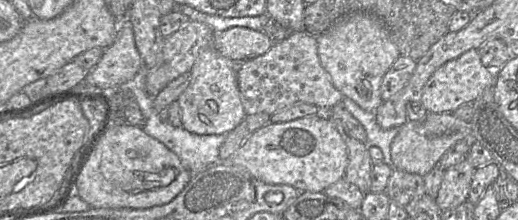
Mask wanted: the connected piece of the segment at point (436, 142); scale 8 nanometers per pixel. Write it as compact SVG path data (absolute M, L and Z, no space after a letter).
M428 113L422 120L408 120L391 144L391 167L425 176L456 142L471 136L471 123L455 117L452 113Z

